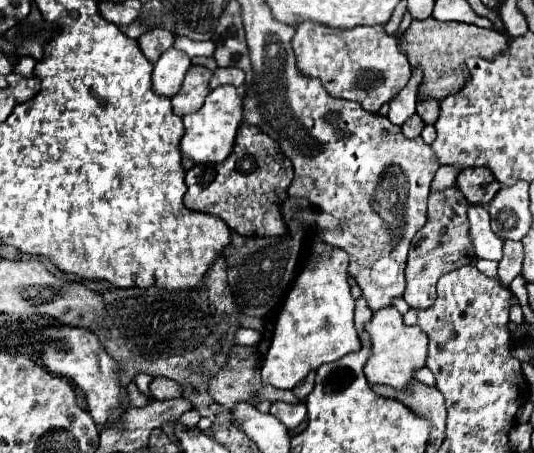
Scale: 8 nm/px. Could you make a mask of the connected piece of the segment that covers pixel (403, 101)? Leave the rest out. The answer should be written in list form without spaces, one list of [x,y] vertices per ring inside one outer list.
[[[415,70],[409,84],[389,102],[391,110],[389,110],[389,120],[397,126],[403,126],[413,114],[415,114],[415,104],[417,104],[417,96],[415,96],[415,90],[417,90],[417,84],[421,80],[421,70]]]

